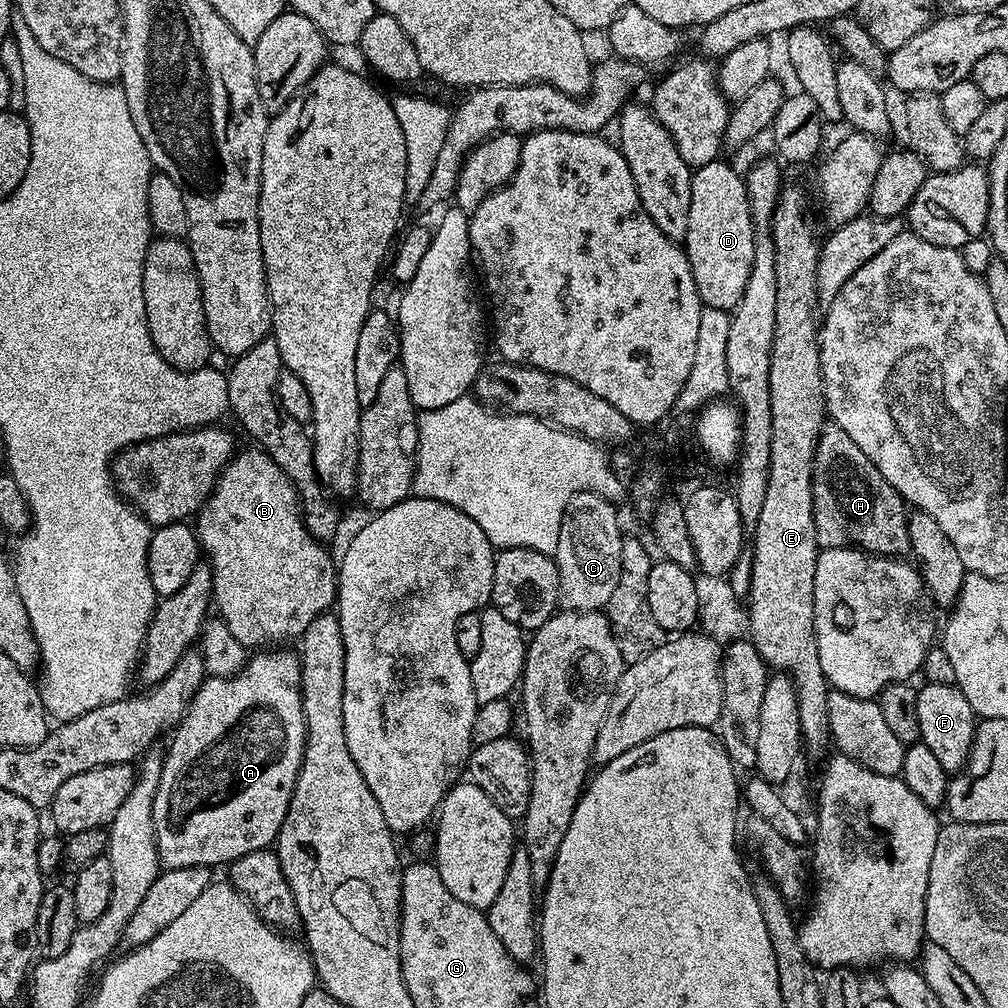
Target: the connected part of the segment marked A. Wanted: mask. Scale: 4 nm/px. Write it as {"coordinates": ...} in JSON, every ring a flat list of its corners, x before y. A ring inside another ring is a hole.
{"coordinates":[[260,650,247,657,244,669,234,676,208,676,204,683,188,703,188,709,179,724,171,733,172,745,164,756,162,778,158,782,158,794,154,798,154,834,160,855,160,863,165,869,180,867,204,867,214,864,231,865,232,861,242,858,251,852,263,852,275,841,280,832,282,822,286,818,286,810,290,806,292,791,300,773,300,763,304,757,304,711,302,710,302,694,300,693,300,658,295,651]]}

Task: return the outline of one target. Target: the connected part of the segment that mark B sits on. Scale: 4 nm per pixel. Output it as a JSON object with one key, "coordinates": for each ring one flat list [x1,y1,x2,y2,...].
{"coordinates":[[256,446,251,447,246,449,245,452,243,450,237,451,234,459,216,477,216,486,213,488,211,496,194,517,194,531,197,540,200,541,201,553,206,557,206,562,212,568,212,598,215,611,220,611,217,612,219,619,223,620,224,625,230,630,230,634,234,634,234,638,238,638,238,642,244,645,245,649,260,650,265,646,283,645,280,644,283,640,293,639,292,641,295,641,304,635,306,626,310,626,310,622,314,622,316,616,321,616,335,605,338,587,338,564,334,556,332,560,331,554,324,549,327,547,305,530,295,483,263,450]]}

